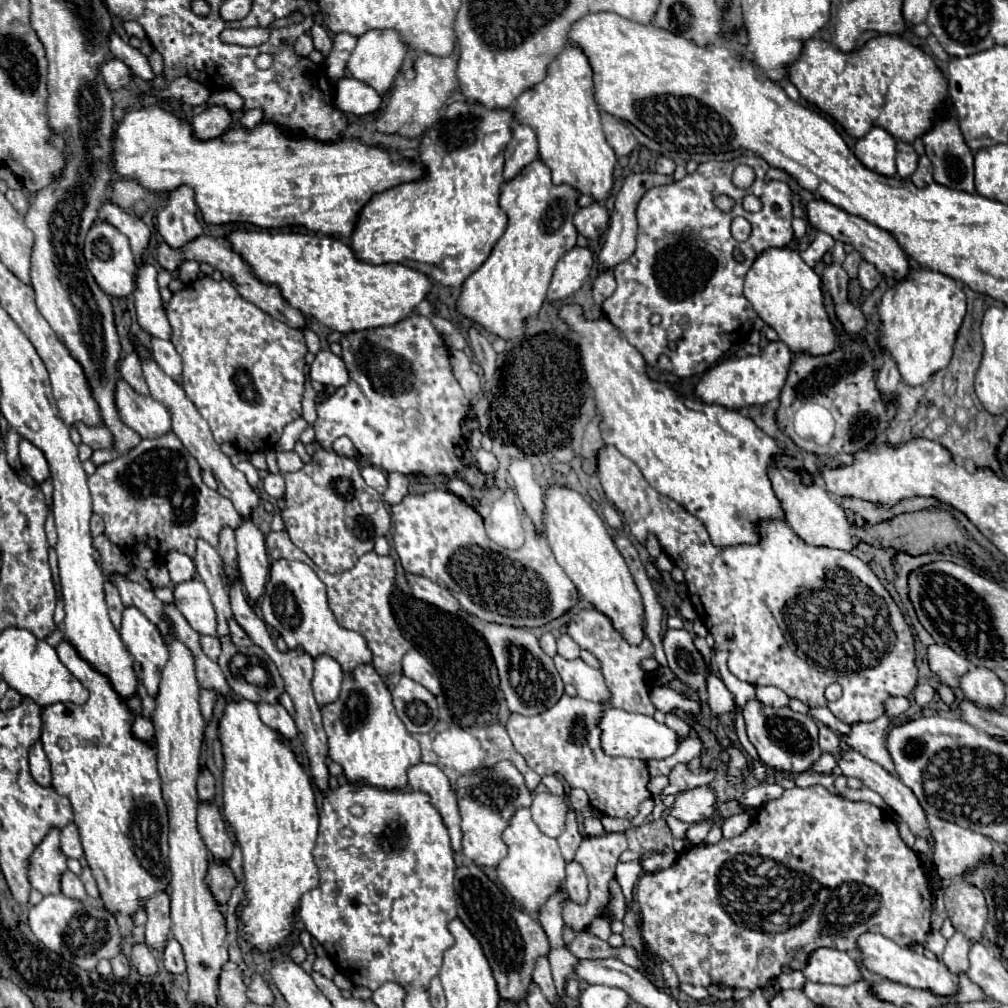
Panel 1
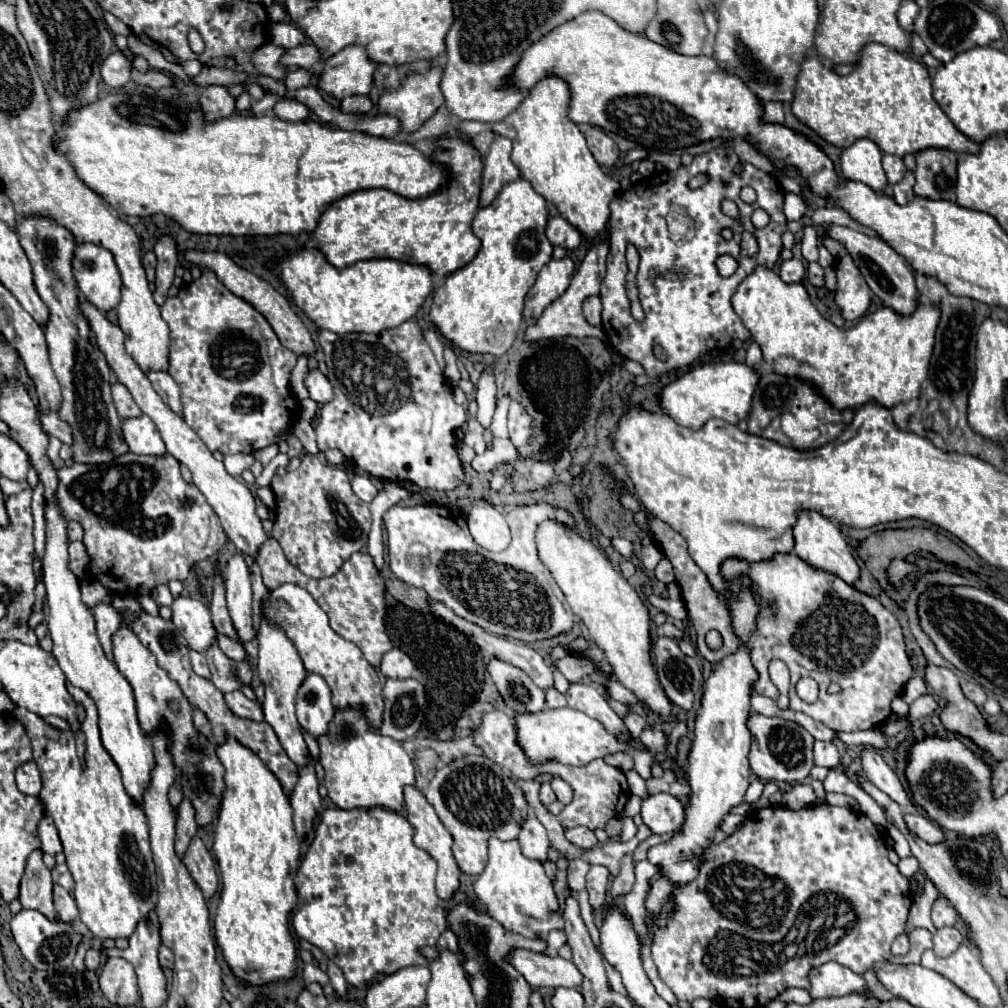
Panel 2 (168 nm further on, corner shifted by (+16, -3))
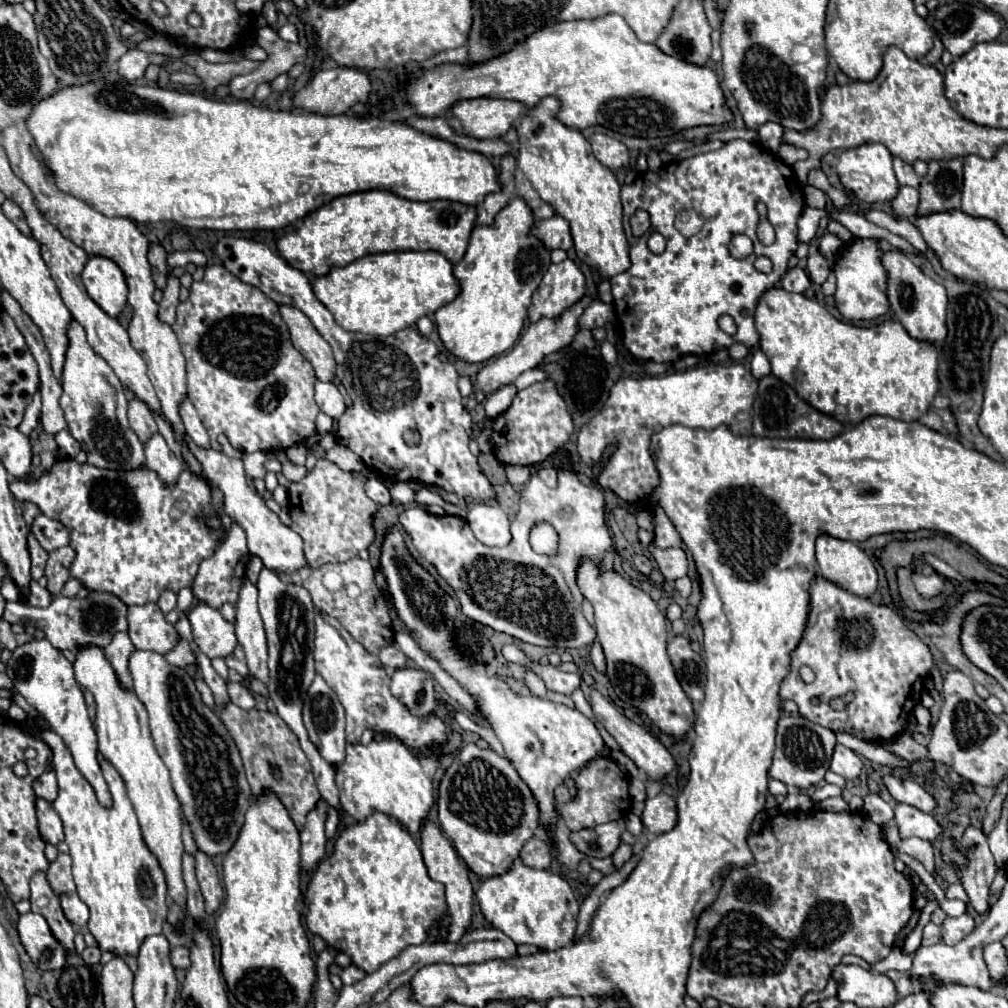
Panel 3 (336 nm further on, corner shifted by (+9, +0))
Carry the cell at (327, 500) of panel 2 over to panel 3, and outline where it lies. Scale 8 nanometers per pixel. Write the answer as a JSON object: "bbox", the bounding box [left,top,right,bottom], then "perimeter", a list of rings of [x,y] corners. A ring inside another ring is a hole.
{"bbox":[277,458,379,568],"perimeter":[[[319,458],[315,468],[309,470],[301,482],[289,482],[281,472],[277,478],[279,484],[289,492],[289,528],[303,538],[305,558],[311,568],[319,568],[329,562],[345,562],[355,558],[359,550],[371,546],[375,540],[373,516],[379,506],[367,498],[363,482],[351,472],[341,470],[327,458]]]}

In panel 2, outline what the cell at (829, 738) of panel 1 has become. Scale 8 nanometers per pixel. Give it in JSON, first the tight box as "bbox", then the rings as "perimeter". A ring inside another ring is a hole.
{"bbox":[814,741,842,769],"perimeter":[[[816,741],[814,743],[814,763],[826,769],[836,769],[840,765],[842,757],[836,749],[834,743],[824,743],[824,741]]]}

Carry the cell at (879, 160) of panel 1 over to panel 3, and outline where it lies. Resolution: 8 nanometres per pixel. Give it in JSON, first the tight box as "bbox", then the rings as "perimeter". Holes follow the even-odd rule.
{"bbox":[837,142,899,204],"perimeter":[[[879,142],[861,144],[861,146],[845,150],[841,154],[839,164],[837,164],[837,174],[839,174],[839,180],[843,182],[843,186],[849,192],[853,192],[859,200],[863,200],[867,204],[887,202],[887,200],[893,200],[899,190],[899,182],[895,178],[891,160],[893,160],[893,156],[883,144],[879,144]]]}

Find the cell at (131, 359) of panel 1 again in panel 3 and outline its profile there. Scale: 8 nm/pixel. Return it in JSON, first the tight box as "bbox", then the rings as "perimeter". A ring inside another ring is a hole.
{"bbox":[127,398,157,442],"perimeter":[[[139,398],[129,400],[127,416],[129,416],[129,424],[131,424],[133,432],[139,436],[141,442],[149,440],[149,436],[155,434],[155,430],[157,430],[157,422],[155,422],[151,410],[147,408],[147,404],[145,404],[143,400],[139,400]]]}

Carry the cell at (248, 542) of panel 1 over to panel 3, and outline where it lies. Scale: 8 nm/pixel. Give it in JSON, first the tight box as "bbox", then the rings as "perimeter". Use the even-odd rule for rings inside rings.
{"bbox":[235,578,269,684],"perimeter":[[[247,578],[241,584],[239,600],[235,604],[237,610],[237,622],[235,622],[235,634],[237,642],[243,646],[249,672],[257,680],[267,684],[269,670],[267,670],[267,642],[265,642],[265,628],[263,620],[257,610],[257,590],[255,584],[251,584]]]}

